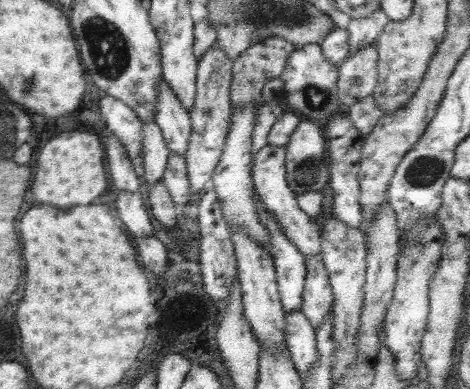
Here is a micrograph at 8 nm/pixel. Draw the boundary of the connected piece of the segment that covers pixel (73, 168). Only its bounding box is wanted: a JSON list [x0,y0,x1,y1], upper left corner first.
[33,132,107,206]

